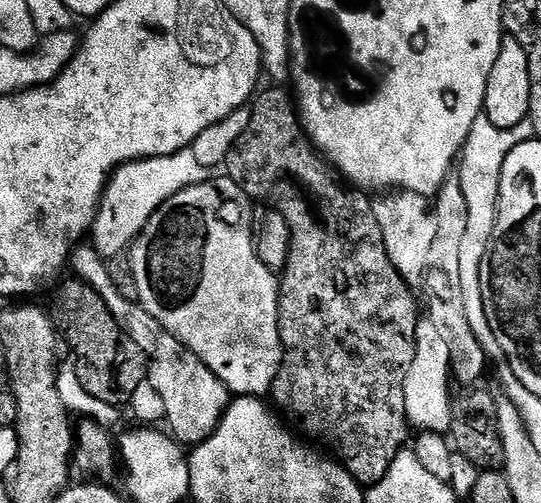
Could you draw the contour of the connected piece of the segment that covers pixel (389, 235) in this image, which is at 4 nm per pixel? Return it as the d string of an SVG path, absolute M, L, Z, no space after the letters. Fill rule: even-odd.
M391 191L386 195L376 196L371 210L377 219L377 227L381 227L381 239L385 239L385 251L389 251L389 259L393 267L412 287L424 284L428 254L436 236L437 219L432 202L420 195L406 191Z

